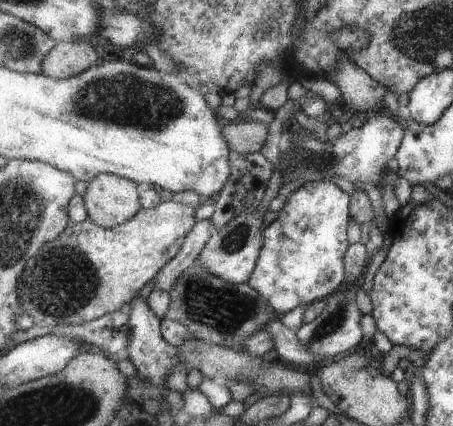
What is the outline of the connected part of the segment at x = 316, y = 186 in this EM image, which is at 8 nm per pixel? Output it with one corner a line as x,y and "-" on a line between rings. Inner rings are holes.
321,180
304,183
289,198
279,210
277,218
265,230
265,242
261,248
257,266
249,284
271,304
278,317
291,312
298,306
311,304
316,300
326,299
341,288
347,278
343,256
351,244
347,240
347,227
352,219
349,214
351,194
341,190
332,181

